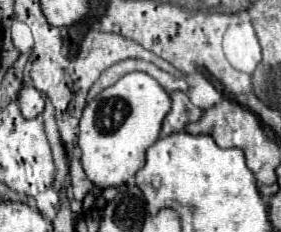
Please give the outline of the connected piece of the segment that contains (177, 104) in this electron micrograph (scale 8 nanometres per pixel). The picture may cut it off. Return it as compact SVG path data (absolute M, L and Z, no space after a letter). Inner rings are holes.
M174 91L170 97L172 97L172 111L162 121L162 135L172 135L176 131L182 131L188 123L194 123L202 117L202 109L192 105L186 93Z

